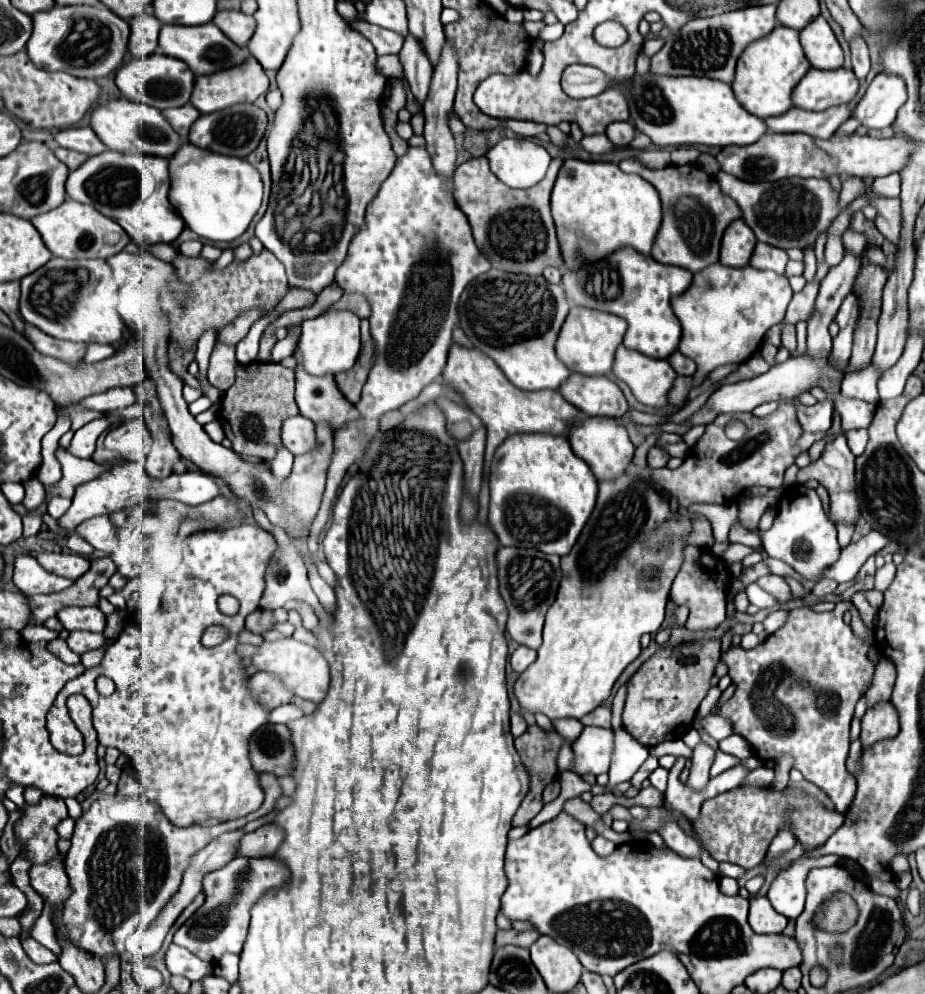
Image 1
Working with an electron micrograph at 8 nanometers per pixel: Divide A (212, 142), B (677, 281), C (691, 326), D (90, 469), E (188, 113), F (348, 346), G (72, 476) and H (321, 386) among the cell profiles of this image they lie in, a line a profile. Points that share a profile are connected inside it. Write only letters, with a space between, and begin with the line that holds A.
A
B
C
D G
E
F
H

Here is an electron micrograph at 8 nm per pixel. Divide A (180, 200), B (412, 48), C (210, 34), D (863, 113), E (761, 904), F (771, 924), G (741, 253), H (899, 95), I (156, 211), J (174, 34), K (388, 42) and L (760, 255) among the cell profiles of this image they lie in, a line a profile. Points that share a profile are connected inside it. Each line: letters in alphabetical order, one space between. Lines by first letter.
A
B
C J
D H
E F
G
I
K
L

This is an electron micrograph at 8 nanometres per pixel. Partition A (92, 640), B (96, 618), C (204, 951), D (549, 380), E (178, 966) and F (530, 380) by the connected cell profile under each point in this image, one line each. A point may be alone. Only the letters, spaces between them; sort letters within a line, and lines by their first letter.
A
B
C
D F
E

